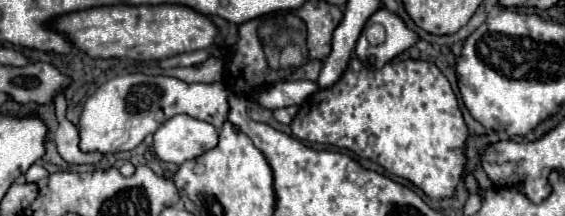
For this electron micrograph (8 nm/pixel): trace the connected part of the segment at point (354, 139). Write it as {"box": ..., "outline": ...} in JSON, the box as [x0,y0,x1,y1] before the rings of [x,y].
{"box":[291,57,469,199],"outline":[[[353,57],[347,71],[333,87],[317,91],[301,105],[301,111],[291,123],[291,131],[297,139],[329,143],[339,149],[349,149],[359,157],[371,159],[393,175],[411,181],[431,199],[453,197],[457,183],[465,175],[465,141],[469,137],[469,129],[451,83],[433,63],[427,61],[407,59],[399,63],[387,63],[383,69],[373,71]]]}

